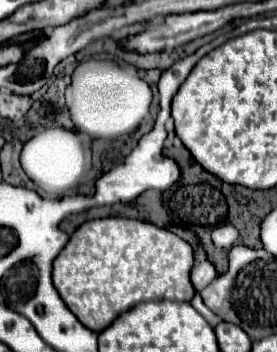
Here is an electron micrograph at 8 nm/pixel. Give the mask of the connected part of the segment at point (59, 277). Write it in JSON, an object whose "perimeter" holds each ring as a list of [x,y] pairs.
{"perimeter":[[[96,218],[84,222],[62,248],[52,264],[52,282],[70,312],[92,332],[102,332],[120,312],[130,310],[134,304],[144,300],[178,300],[190,302],[194,286],[190,282],[190,270],[194,266],[192,248],[176,234],[158,228],[150,222],[132,218]]]}

